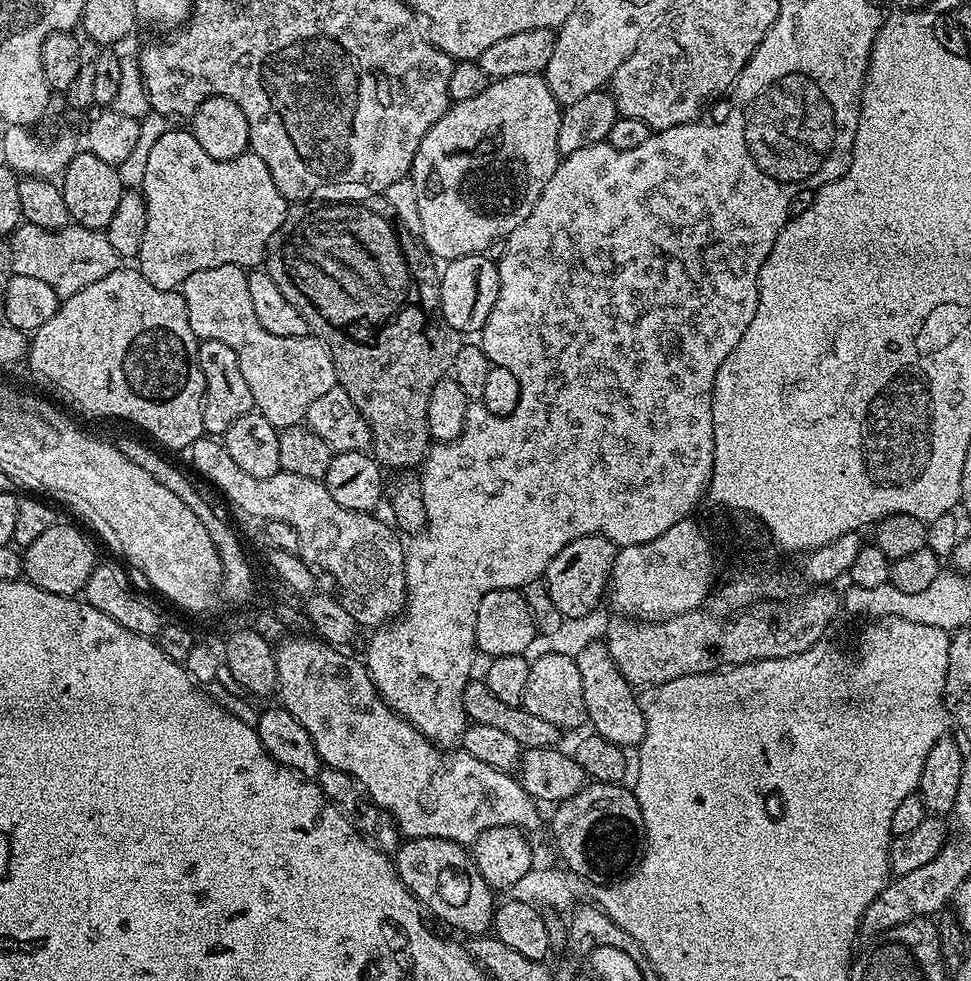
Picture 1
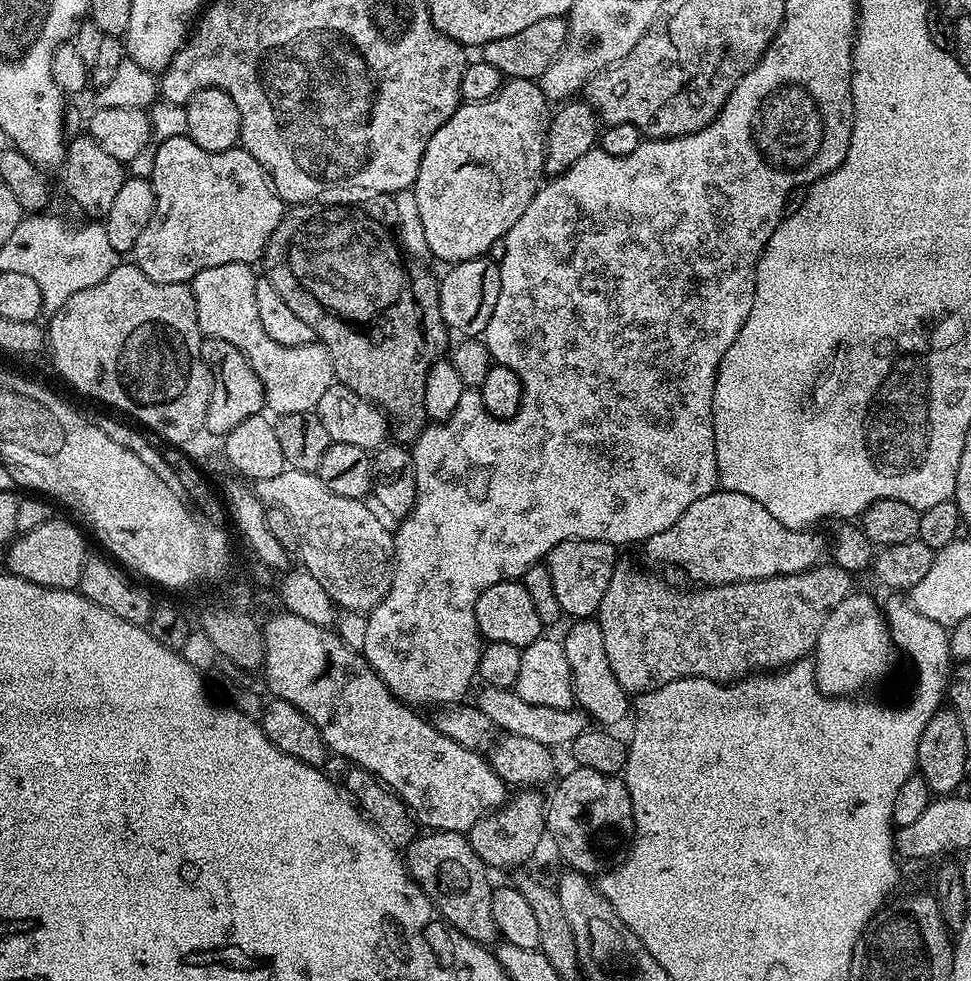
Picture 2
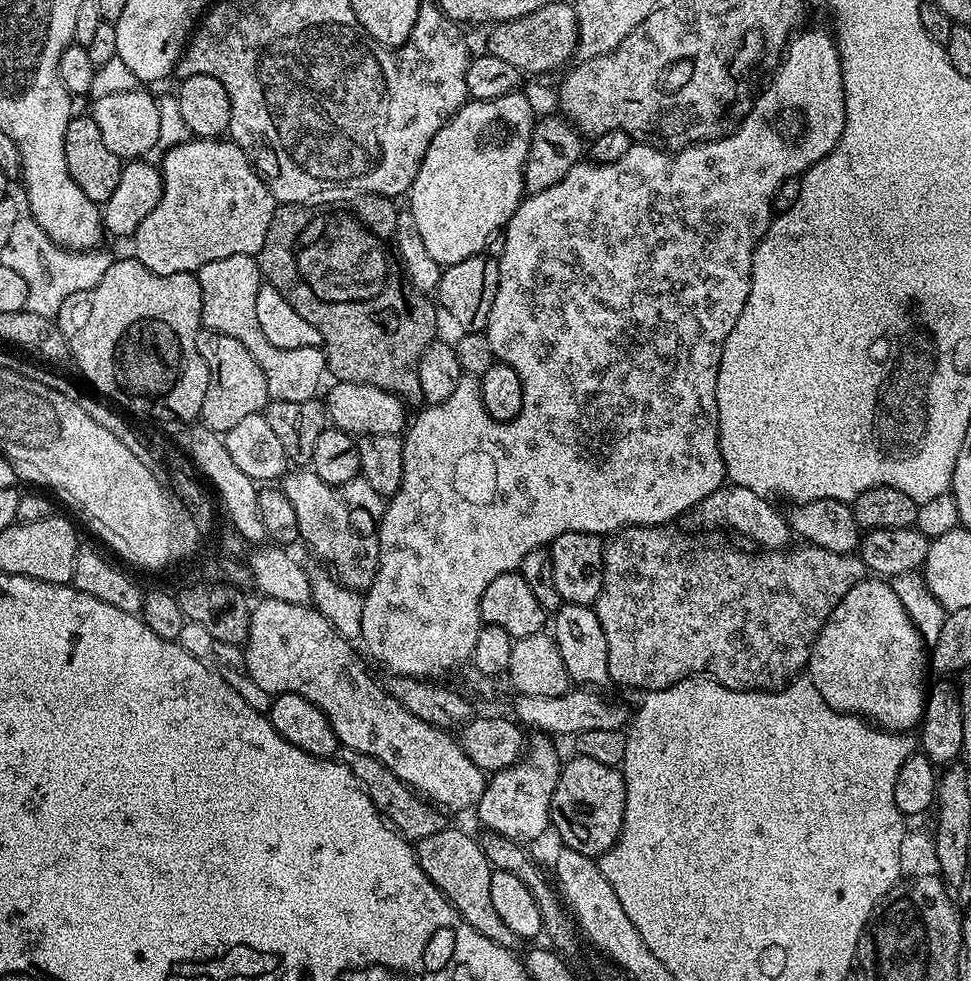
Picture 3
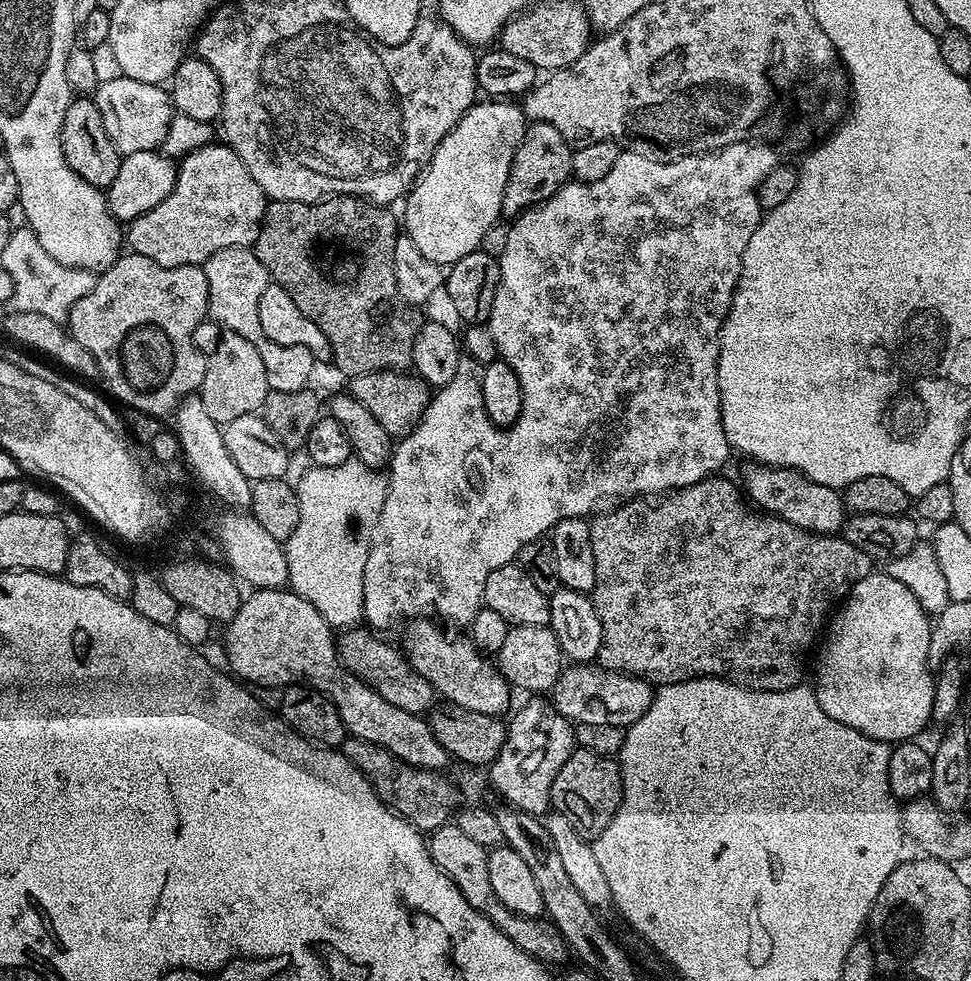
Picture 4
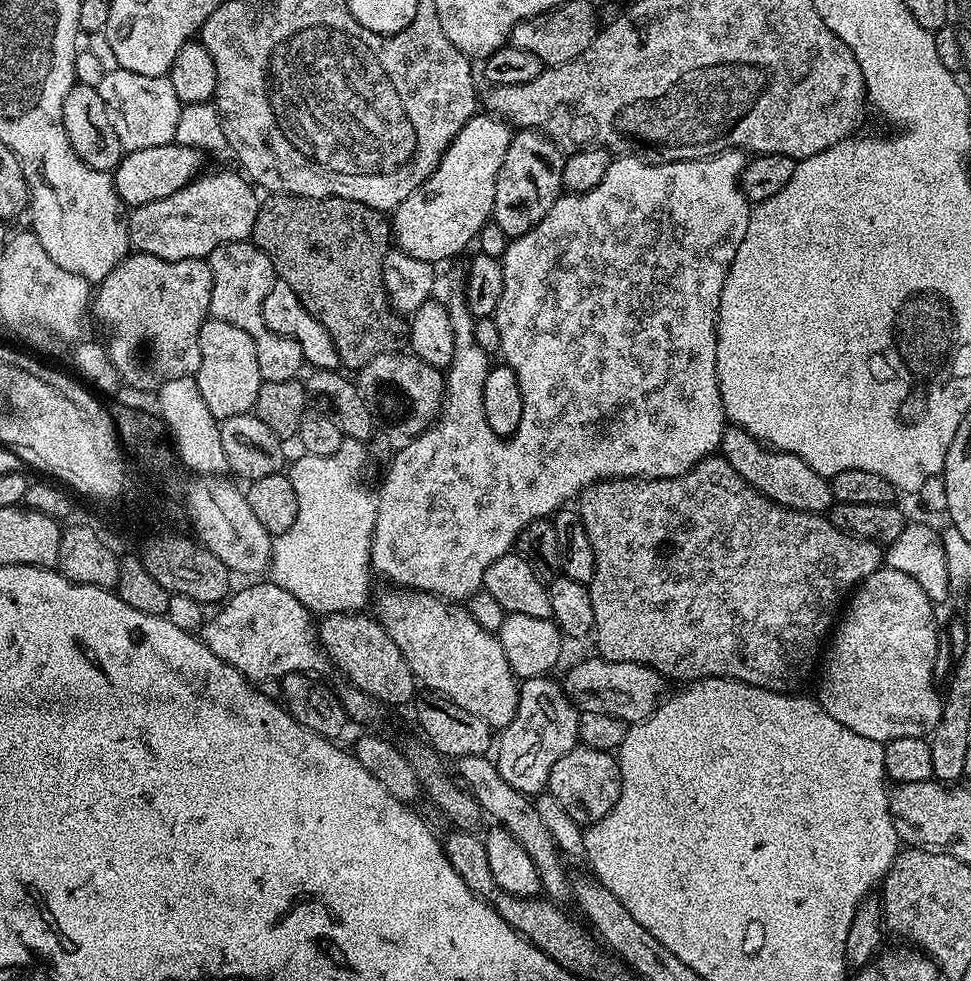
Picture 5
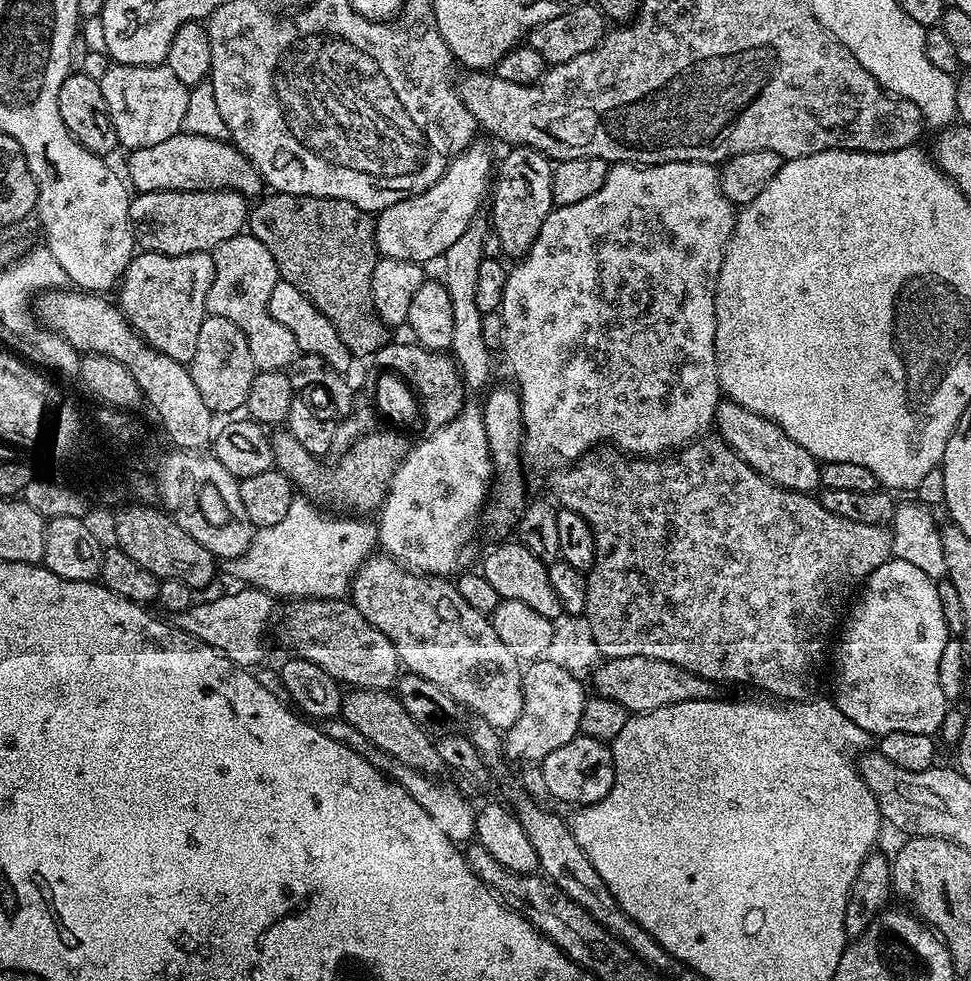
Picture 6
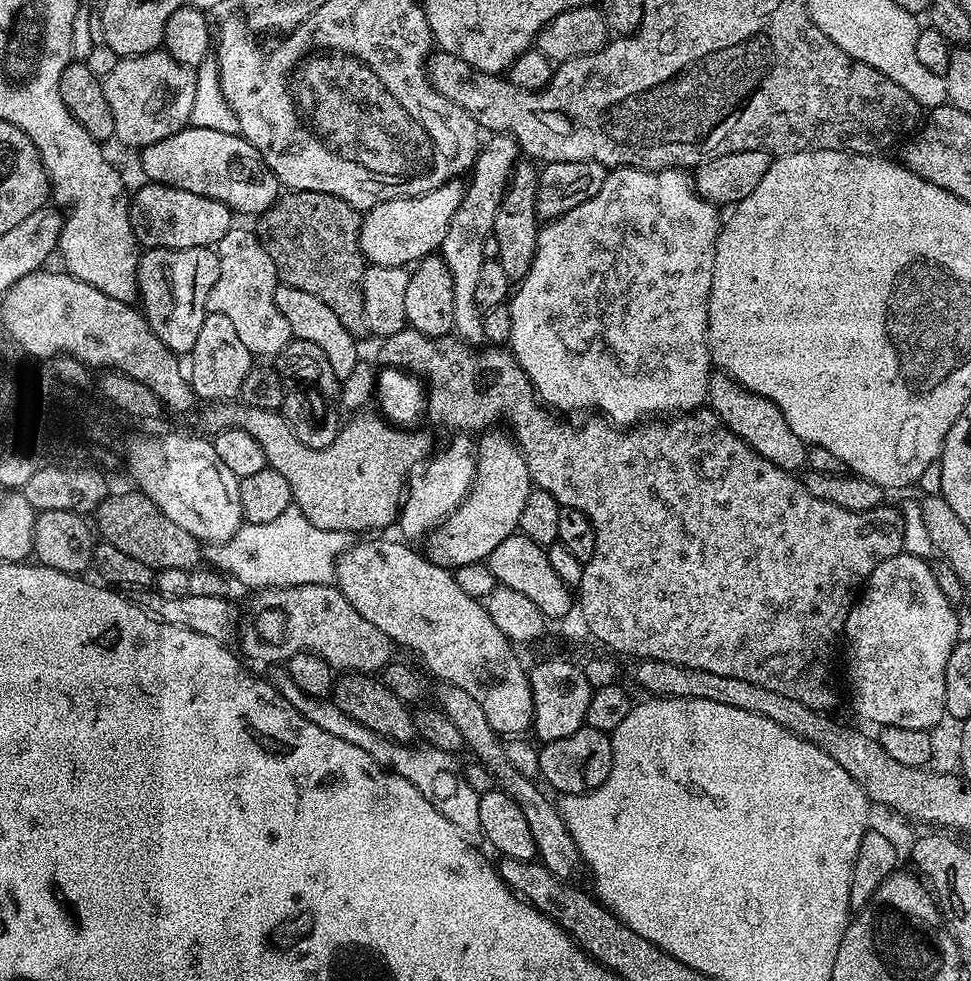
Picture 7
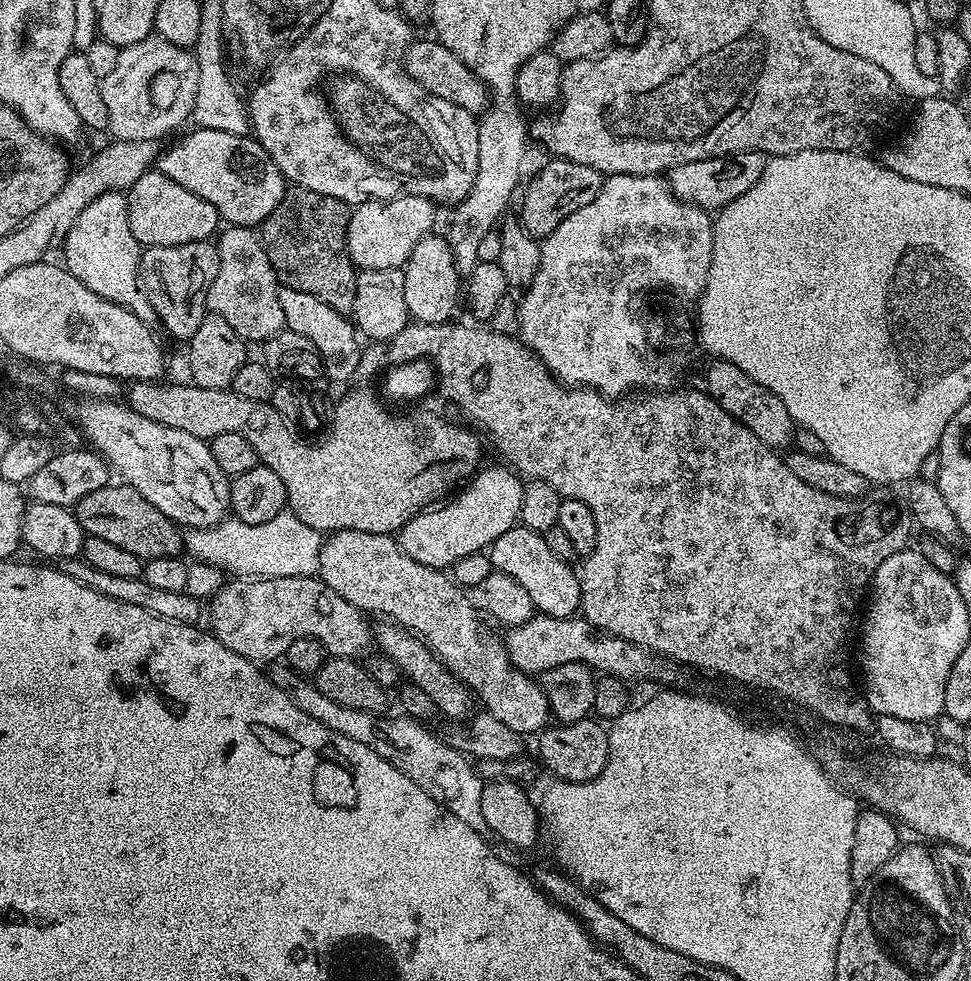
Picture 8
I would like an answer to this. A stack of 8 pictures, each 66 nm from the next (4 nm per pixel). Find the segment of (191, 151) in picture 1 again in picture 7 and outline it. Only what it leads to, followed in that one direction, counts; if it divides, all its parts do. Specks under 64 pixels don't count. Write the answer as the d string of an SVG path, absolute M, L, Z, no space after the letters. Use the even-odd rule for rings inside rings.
M141 183L137 192L130 196L128 213L130 214L130 226L141 249L149 248L189 248L190 246L202 246L211 248L234 226L234 213L222 202L214 198L206 198L202 194L190 194L190 190L178 190L165 184Z

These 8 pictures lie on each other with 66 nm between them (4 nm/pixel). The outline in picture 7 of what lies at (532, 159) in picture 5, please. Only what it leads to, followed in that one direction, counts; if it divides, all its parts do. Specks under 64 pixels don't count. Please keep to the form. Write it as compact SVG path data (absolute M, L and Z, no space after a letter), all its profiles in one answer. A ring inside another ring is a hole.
M517 163L512 169L512 175L508 177L508 189L502 194L498 214L494 214L492 235L498 238L499 243L496 260L502 266L502 270L506 270L508 279L512 282L521 281L534 262L538 234L542 231L541 221L536 214L539 181L540 173L535 163Z

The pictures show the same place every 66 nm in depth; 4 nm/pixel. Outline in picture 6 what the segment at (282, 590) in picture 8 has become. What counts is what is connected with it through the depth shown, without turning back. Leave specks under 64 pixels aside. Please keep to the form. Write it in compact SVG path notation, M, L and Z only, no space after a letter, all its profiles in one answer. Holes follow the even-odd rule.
M297 599L296 604L288 612L284 620L284 640L293 649L295 655L303 660L314 662L326 670L341 685L352 688L382 688L391 689L402 672L402 665L398 658L398 650L394 650L394 642L382 634L347 599L339 600L302 600Z

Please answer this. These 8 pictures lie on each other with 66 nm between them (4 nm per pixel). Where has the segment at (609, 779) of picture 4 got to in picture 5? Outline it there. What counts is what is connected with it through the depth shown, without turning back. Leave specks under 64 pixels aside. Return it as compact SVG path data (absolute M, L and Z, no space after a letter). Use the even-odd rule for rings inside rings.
M577 746L571 748L550 770L547 791L561 804L562 810L577 824L596 824L618 802L620 797L620 765L610 752Z

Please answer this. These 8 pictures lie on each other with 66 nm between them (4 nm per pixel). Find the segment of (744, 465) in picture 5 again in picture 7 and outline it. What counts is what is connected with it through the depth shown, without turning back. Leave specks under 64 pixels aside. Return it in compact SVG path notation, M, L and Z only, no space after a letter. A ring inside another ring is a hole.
M716 370L708 383L706 404L733 434L742 438L742 442L749 444L759 456L766 458L766 462L774 462L774 466L791 473L795 473L796 468L805 467L808 448L798 438L798 434L790 430L782 410L778 410L773 400L746 390L732 376L728 376L723 370Z

